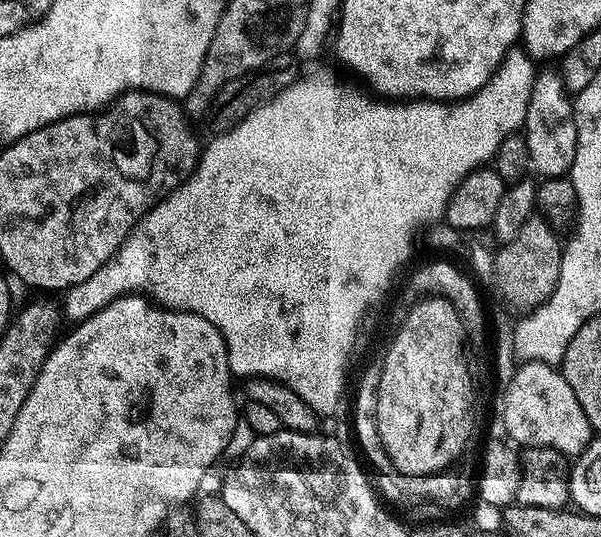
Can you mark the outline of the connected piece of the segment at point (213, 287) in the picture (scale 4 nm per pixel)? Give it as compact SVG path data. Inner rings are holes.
M516 45L509 48L499 70L480 91L473 93L468 99L452 103L424 99L373 103L335 79L296 79L293 85L277 93L266 105L253 109L253 113L249 113L249 117L242 119L233 129L216 134L215 140L208 147L206 144L202 148L195 172L176 191L171 191L164 199L159 200L136 223L115 256L105 265L101 265L101 269L97 269L93 277L85 277L85 281L67 288L66 318L71 321L85 320L105 305L109 305L109 301L132 293L142 293L159 306L170 307L173 311L197 313L221 333L227 346L227 360L232 376L247 375L246 377L268 378L284 383L289 389L293 389L293 393L297 393L297 397L301 397L301 401L305 401L318 413L323 407L323 359L327 359L327 355L303 355L303 323L227 323L227 319L315 319L315 315L327 315L327 307L331 307L331 303L327 303L323 295L369 295L369 289L373 289L373 281L377 281L377 255L383 255L385 225L403 225L405 205L447 204L448 197L455 192L457 185L468 173L490 164L501 141L522 128L536 74L536 60L532 59L522 46ZM171 235L207 235L207 240L204 243L171 243Z

